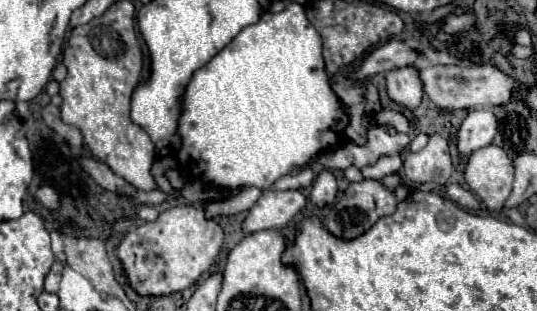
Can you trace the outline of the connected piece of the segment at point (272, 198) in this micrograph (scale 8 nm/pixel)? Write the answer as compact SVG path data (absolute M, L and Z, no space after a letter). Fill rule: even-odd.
M264 190L242 222L242 230L244 234L254 234L260 230L280 232L304 206L306 198L298 190Z

